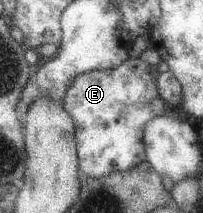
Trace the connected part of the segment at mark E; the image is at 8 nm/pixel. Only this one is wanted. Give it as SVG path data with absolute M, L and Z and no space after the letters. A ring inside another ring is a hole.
M132 57L116 68L83 72L73 78L63 103L75 120L79 167L93 179L110 177L112 173L126 172L142 165L147 160L145 130L148 124L156 117L168 115L171 108L161 95L156 68Z

